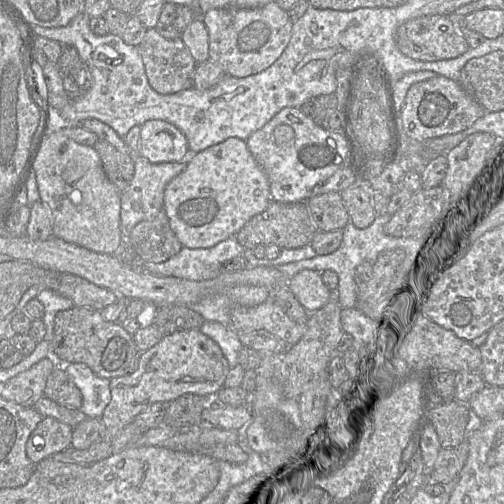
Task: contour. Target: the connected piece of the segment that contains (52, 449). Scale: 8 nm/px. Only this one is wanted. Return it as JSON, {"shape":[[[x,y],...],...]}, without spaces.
{"shape":[[[43,417],[37,427],[30,434],[26,442],[26,454],[28,458],[37,464],[41,460],[66,450],[72,443],[73,428],[53,417]]]}

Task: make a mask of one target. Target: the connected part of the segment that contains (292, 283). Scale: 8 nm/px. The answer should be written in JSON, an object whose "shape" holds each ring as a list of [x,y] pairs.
{"shape":[[[311,269],[299,271],[289,280],[289,286],[300,304],[308,312],[315,312],[326,305],[330,291],[325,286],[321,274]]]}

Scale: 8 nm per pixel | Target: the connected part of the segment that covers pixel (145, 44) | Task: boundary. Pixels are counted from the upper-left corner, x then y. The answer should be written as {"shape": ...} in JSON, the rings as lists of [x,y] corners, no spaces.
{"shape":[[[150,28],[147,29],[143,40],[137,47],[144,64],[148,82],[157,93],[174,94],[193,87],[197,62],[181,38],[167,40],[158,33],[156,28]]]}

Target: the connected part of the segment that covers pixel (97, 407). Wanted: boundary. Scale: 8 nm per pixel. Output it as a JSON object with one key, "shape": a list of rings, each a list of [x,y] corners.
{"shape":[[[59,363],[72,377],[83,397],[81,411],[90,418],[102,418],[111,400],[110,379],[95,374],[83,363]]]}

